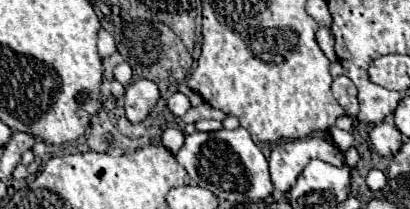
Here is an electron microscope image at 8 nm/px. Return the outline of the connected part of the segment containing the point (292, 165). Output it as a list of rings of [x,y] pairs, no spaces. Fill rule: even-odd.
[[[308,136],[302,140],[282,142],[282,144],[274,146],[272,154],[268,158],[274,188],[288,192],[296,184],[296,178],[300,176],[300,172],[308,164],[308,160],[312,160],[312,158],[332,162],[334,166],[344,164],[342,152],[328,138]]]

